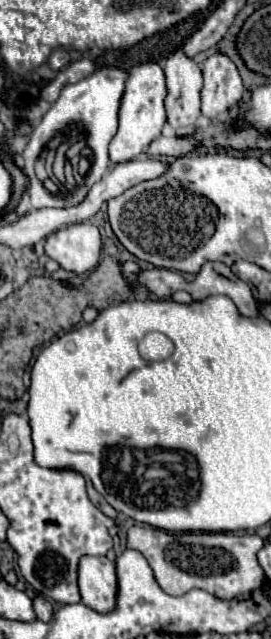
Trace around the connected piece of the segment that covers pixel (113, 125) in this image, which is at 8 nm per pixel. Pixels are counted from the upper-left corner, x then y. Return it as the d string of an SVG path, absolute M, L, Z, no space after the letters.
M100 67L100 69L96 69L92 75L80 79L78 83L66 85L62 89L58 101L50 107L50 111L44 115L44 119L34 127L34 131L30 135L30 141L28 141L28 145L26 145L24 153L22 153L22 157L26 161L24 173L30 179L28 193L30 193L30 201L32 201L34 209L70 207L70 205L76 203L76 201L70 201L70 199L58 197L58 195L38 195L38 177L34 175L34 163L40 157L40 149L62 127L66 127L70 121L82 123L88 129L88 145L92 145L92 151L94 151L94 165L88 171L88 187L92 187L96 181L102 179L102 175L108 169L108 161L110 161L108 159L108 145L110 145L110 141L112 141L112 137L116 135L116 129L118 129L118 111L120 111L120 101L122 101L122 95L124 95L126 79L128 79L128 71L126 69L120 69L120 67Z

